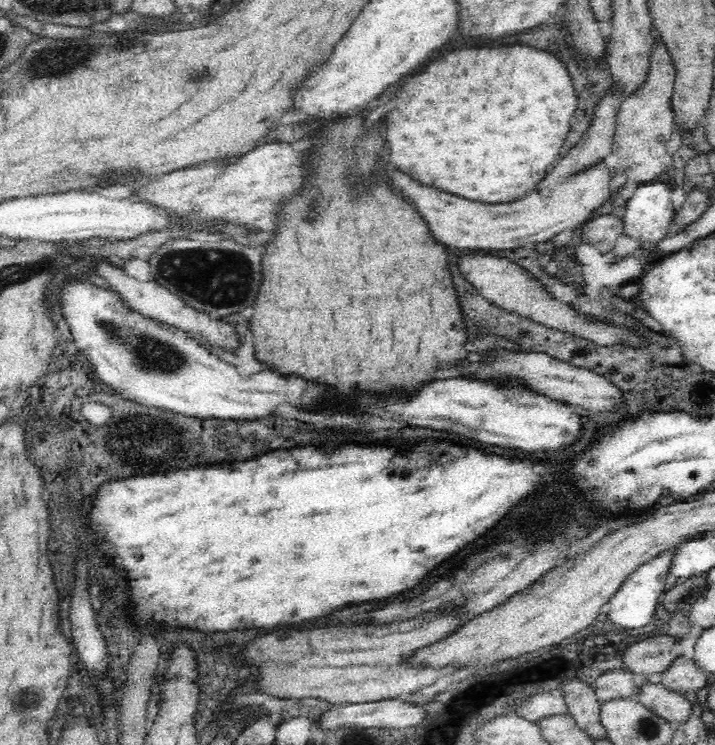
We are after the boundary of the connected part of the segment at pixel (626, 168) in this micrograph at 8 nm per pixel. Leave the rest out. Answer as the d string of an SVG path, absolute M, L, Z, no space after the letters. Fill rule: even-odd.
M657 39L646 82L632 96L624 98L617 108L611 148L612 154L618 158L614 176L624 176L626 181L630 180L640 187L658 182L658 177L668 171L672 160L667 155L666 145L674 132L671 111L674 78L670 55Z

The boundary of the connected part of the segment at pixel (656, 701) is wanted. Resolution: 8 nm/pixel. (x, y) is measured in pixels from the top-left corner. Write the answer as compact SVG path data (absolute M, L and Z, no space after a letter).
M661 684L644 685L639 701L675 728L686 724L694 716L694 706L690 698L670 691Z

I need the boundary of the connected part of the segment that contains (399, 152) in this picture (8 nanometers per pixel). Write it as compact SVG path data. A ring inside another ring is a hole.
M500 46L500 48L464 48L464 50L456 50L456 52L446 54L444 60L428 64L422 74L416 74L412 78L408 78L406 84L396 94L396 106L390 112L388 120L384 122L384 126L386 126L386 132L384 132L386 160L396 164L398 170L406 172L408 176L420 180L420 184L430 184L430 186L440 188L444 192L452 192L452 194L456 194L456 196L464 199L486 204L511 203L522 198L526 192L534 190L538 180L542 180L546 176L548 164L552 164L558 158L558 154L560 154L560 148L562 148L564 138L566 138L568 128L570 128L568 122L574 116L574 110L576 110L576 94L574 94L574 88L572 88L570 74L566 72L564 64L560 60L556 60L554 56L550 56L550 54L542 52L542 50L528 48L528 46Z

